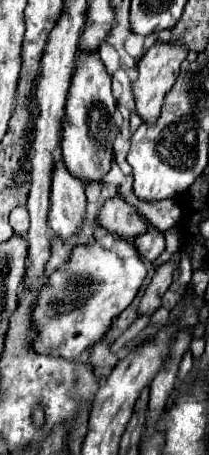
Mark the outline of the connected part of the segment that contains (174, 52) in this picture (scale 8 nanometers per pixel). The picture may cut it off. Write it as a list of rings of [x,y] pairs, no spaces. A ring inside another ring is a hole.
[[[156,43],[148,49],[148,53],[138,61],[136,67],[136,77],[132,79],[132,95],[136,101],[136,113],[144,123],[154,123],[156,117],[160,115],[162,101],[166,93],[174,87],[178,73],[180,73],[180,63],[186,59],[188,51],[182,45],[168,45],[168,43]]]

